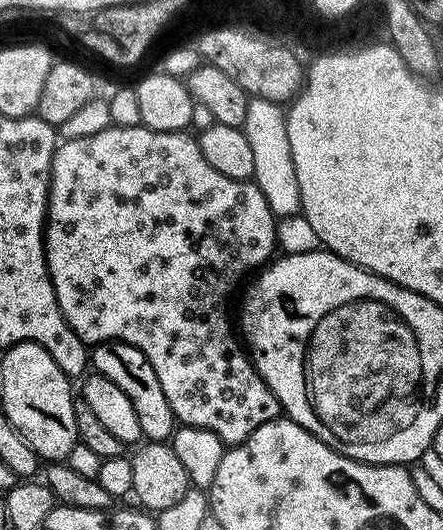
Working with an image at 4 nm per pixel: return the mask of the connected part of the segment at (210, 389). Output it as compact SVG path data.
M111 124L104 131L96 131L96 135L86 135L84 139L71 141L63 140L54 150L50 198L46 204L46 262L52 287L56 291L56 303L68 327L76 331L76 335L87 347L96 346L101 341L123 341L144 351L148 363L152 363L152 368L160 378L164 395L168 395L168 403L172 403L175 422L212 431L212 435L216 435L227 447L244 443L244 439L248 439L248 435L252 435L256 427L275 421L282 413L281 403L258 374L258 368L251 361L249 352L240 344L235 322L233 325L226 314L226 308L230 305L226 296L238 284L243 284L242 276L261 270L275 253L276 218L268 207L268 199L264 199L253 180L237 181L228 179L228 175L220 175L220 171L216 171L216 167L212 167L212 163L204 159L197 140L189 132L156 131L143 124L132 127Z

